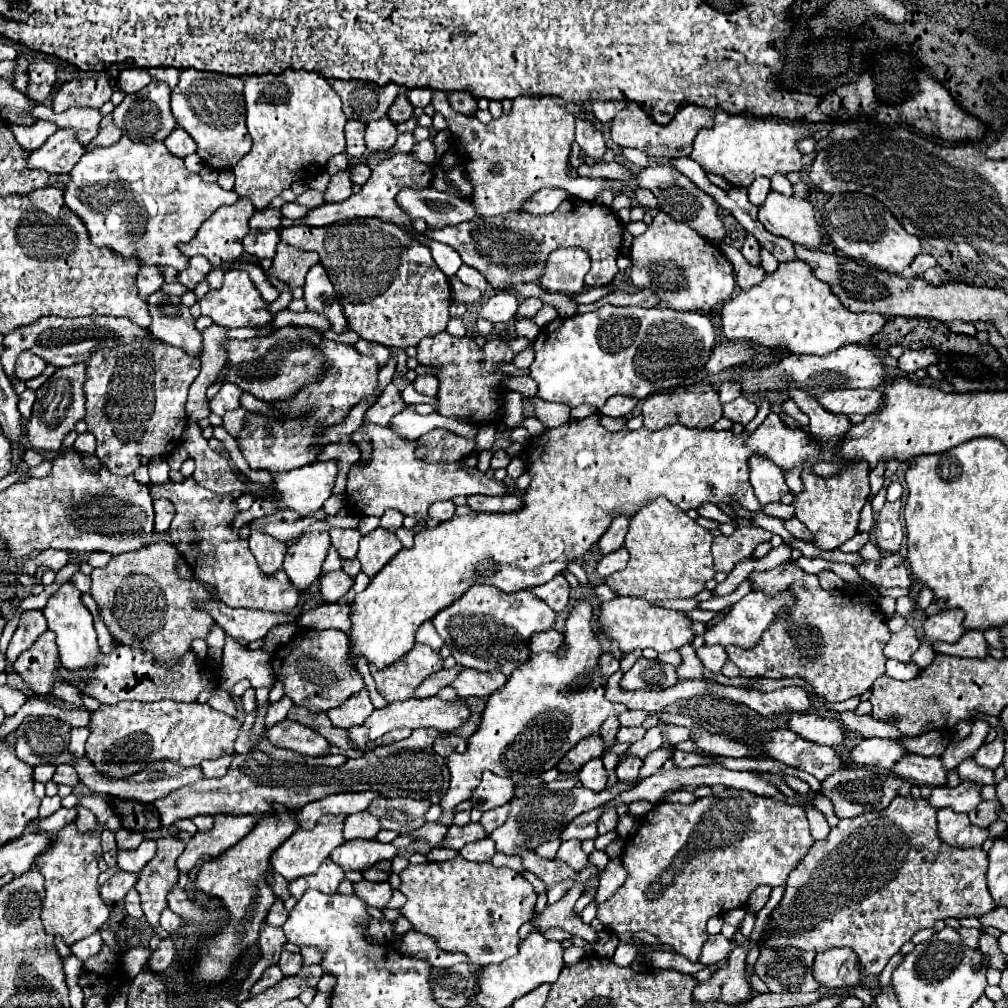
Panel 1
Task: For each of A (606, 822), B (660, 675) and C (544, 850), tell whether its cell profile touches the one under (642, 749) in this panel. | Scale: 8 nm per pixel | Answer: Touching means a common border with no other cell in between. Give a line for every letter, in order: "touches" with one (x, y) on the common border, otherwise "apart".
A: apart
B: apart
C: apart

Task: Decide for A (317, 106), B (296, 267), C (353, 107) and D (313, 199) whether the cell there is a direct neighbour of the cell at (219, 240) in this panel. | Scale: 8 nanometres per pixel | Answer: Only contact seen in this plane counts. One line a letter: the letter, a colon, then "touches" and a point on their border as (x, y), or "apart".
A: touches (249, 200)
B: apart
C: apart
D: apart

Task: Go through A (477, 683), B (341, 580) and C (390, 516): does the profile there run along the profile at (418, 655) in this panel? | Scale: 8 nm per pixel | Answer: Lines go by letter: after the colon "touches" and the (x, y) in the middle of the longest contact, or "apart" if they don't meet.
A: apart
B: apart
C: apart

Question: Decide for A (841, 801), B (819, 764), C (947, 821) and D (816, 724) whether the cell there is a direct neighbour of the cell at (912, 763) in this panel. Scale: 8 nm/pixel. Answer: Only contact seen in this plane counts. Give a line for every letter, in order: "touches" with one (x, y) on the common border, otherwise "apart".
A: touches (901, 777)
B: apart
C: apart
D: apart

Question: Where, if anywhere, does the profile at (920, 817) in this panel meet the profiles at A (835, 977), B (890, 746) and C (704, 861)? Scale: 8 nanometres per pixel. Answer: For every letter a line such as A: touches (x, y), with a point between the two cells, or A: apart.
A: touches (853, 952)
B: apart
C: touches (798, 862)

